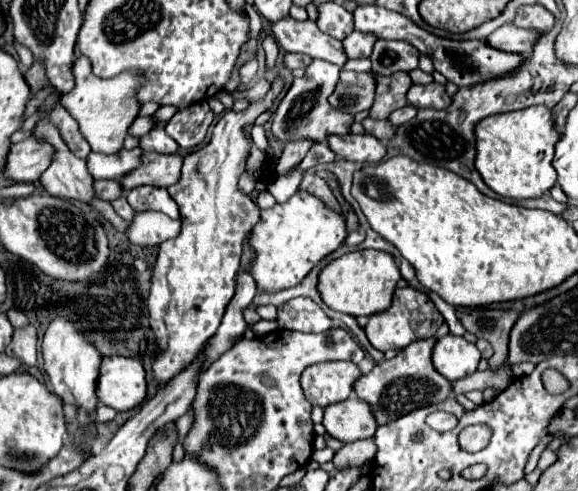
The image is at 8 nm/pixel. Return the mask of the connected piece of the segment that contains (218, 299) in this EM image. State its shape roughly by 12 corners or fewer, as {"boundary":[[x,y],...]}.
{"boundary":[[249,109],[225,113],[169,187],[181,233],[159,245],[155,377],[197,359],[259,221],[237,187]]}

